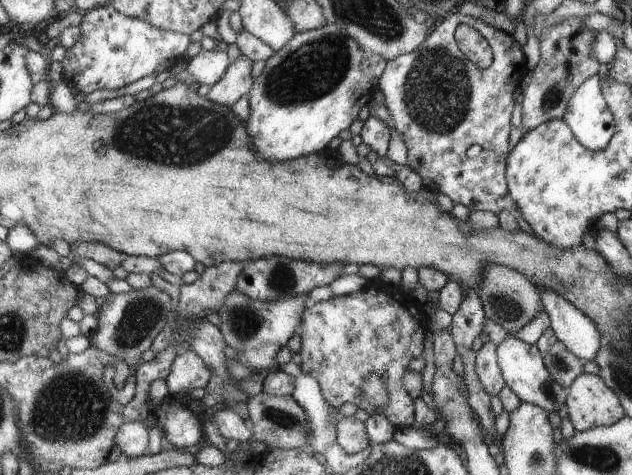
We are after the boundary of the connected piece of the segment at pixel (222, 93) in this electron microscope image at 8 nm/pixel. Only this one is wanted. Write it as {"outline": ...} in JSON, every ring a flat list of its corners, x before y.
{"outline":[[239,55,235,62,231,62,226,70,226,73,210,88,210,92,206,96,211,102,231,107,234,105,242,96,249,94,255,85,255,80,252,78,253,60,247,58,246,55]]}

